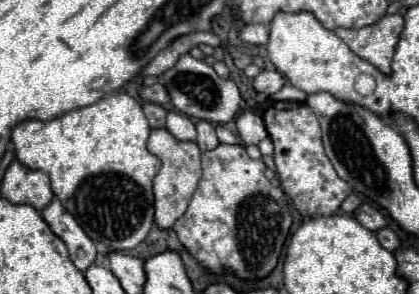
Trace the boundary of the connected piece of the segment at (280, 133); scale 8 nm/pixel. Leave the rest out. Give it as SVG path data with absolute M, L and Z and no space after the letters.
M273 102L263 114L265 128L275 146L277 176L285 194L303 216L335 214L341 202L351 194L351 186L337 176L323 152L321 128L313 110L305 102Z

